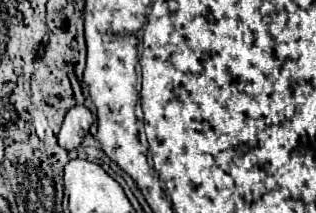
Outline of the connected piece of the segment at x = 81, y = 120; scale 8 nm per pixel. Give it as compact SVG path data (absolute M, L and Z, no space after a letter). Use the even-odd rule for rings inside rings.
M73 106L63 120L61 132L59 132L59 146L65 150L75 150L81 142L83 136L89 132L93 124L93 116L85 106Z

